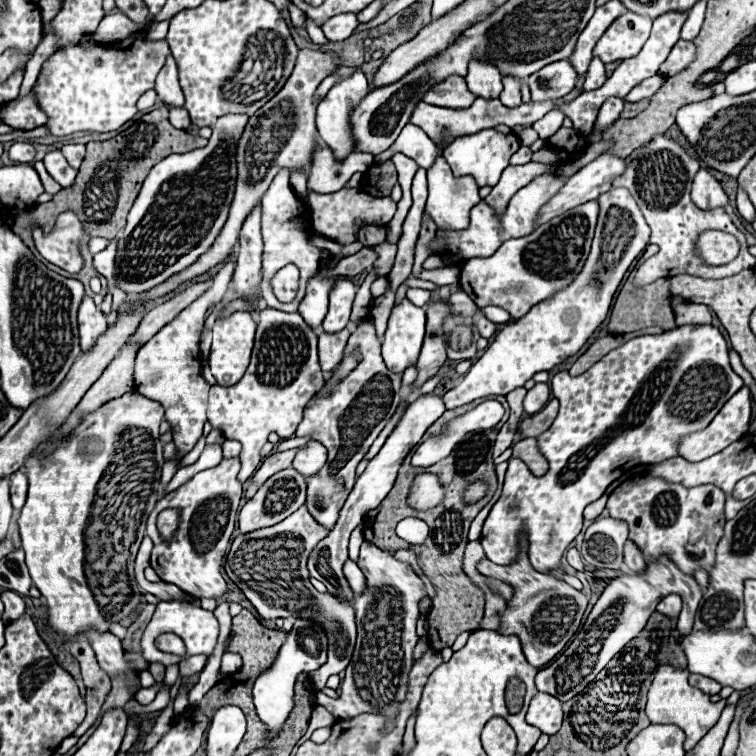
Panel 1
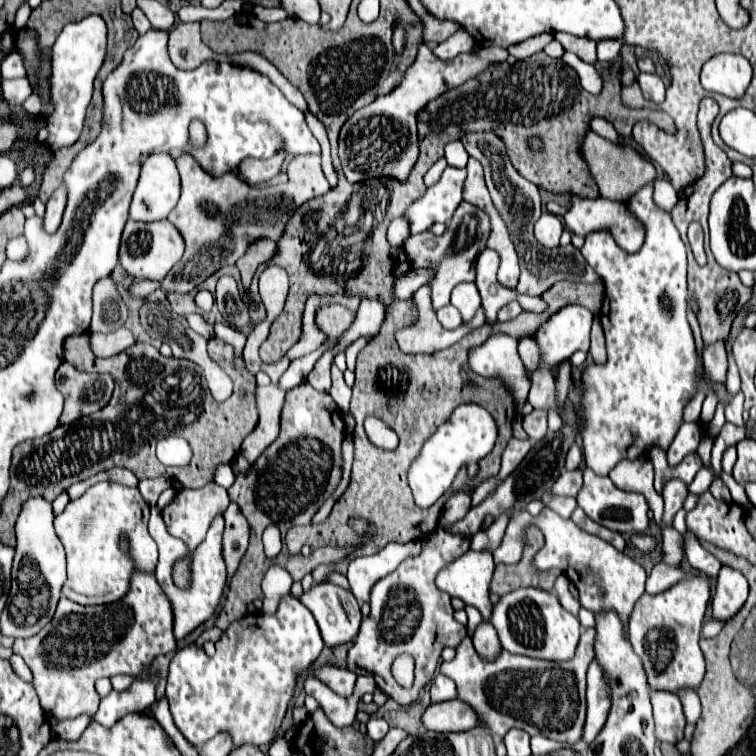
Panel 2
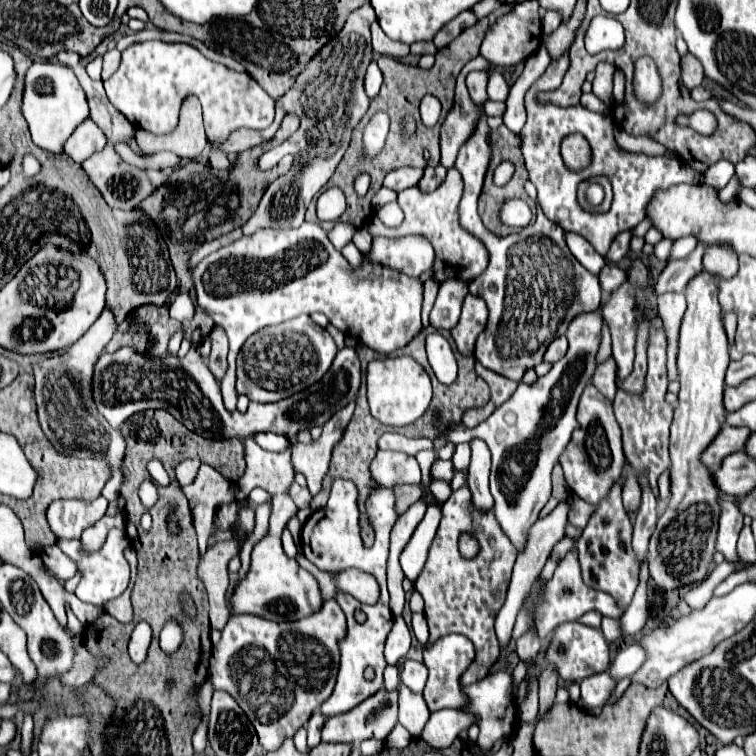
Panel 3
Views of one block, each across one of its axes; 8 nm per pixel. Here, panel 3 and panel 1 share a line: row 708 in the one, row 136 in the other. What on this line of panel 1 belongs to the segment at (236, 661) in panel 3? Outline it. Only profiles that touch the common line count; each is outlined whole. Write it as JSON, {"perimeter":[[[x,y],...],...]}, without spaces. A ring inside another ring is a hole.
{"perimeter":[[[302,48],[298,52],[298,58],[296,58],[296,66],[290,74],[290,78],[286,80],[284,88],[270,100],[266,102],[254,116],[250,116],[246,128],[244,128],[244,134],[238,142],[238,148],[236,148],[236,160],[238,160],[238,180],[236,180],[236,194],[234,194],[234,202],[230,206],[230,214],[228,214],[228,220],[220,232],[220,236],[216,238],[214,246],[200,256],[200,260],[192,266],[188,266],[186,270],[178,272],[176,276],[168,278],[164,284],[144,292],[144,294],[138,294],[138,298],[132,302],[132,304],[142,304],[146,300],[152,300],[152,298],[158,298],[158,296],[164,296],[168,292],[172,292],[178,284],[182,284],[184,280],[190,280],[194,276],[200,276],[204,274],[206,270],[210,270],[212,266],[216,266],[218,262],[226,260],[234,248],[234,244],[238,242],[238,232],[242,228],[242,222],[244,218],[248,216],[248,212],[260,204],[264,192],[268,190],[272,178],[278,174],[280,168],[290,168],[290,170],[296,170],[296,168],[308,168],[310,162],[312,162],[312,152],[316,148],[316,124],[314,124],[314,116],[316,116],[316,106],[312,104],[314,102],[314,92],[318,88],[318,84],[330,76],[330,72],[340,66],[338,64],[338,54],[336,52],[314,52],[314,50],[308,50],[308,48]]]}

